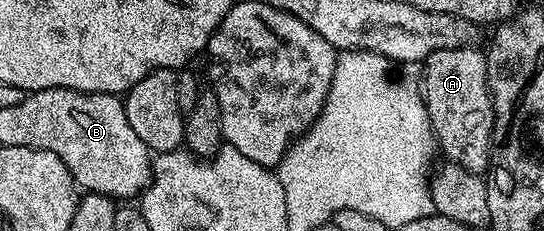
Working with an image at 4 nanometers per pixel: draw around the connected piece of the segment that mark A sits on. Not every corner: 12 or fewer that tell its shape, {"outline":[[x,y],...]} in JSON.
{"outline":[[479,47],[423,61],[435,143],[483,173],[492,153],[488,61]]}

